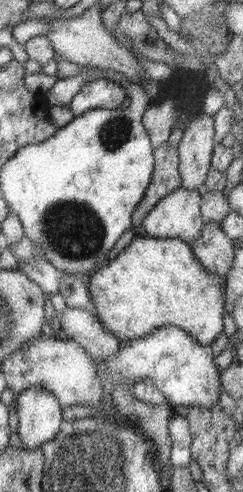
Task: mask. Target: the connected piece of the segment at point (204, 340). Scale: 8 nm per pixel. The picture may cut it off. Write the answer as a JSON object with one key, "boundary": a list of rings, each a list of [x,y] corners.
{"boundary":[[[151,236],[133,239],[131,244],[109,260],[106,266],[97,269],[89,287],[92,296],[91,308],[100,316],[110,332],[121,340],[144,338],[157,329],[176,326],[185,329],[201,345],[210,346],[225,329],[225,281],[211,275],[194,254],[192,244],[182,239],[160,239]]]}

